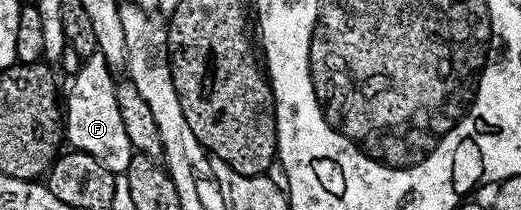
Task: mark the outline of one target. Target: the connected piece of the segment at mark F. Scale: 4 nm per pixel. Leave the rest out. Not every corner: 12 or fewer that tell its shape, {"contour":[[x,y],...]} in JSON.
{"contour":[[105,56],[65,94],[65,142],[126,175],[133,147]]}

